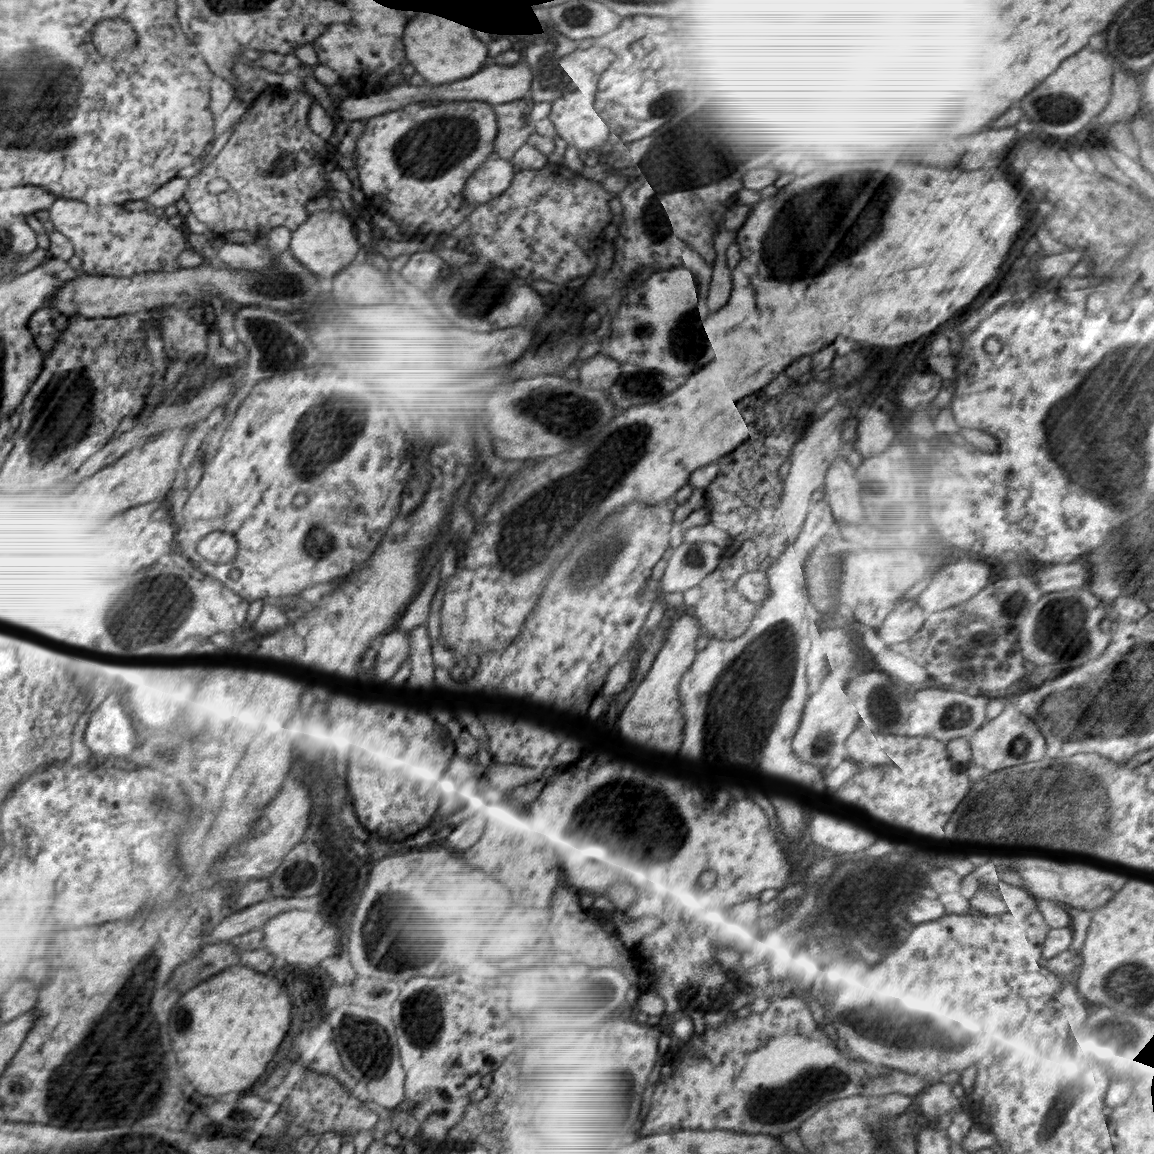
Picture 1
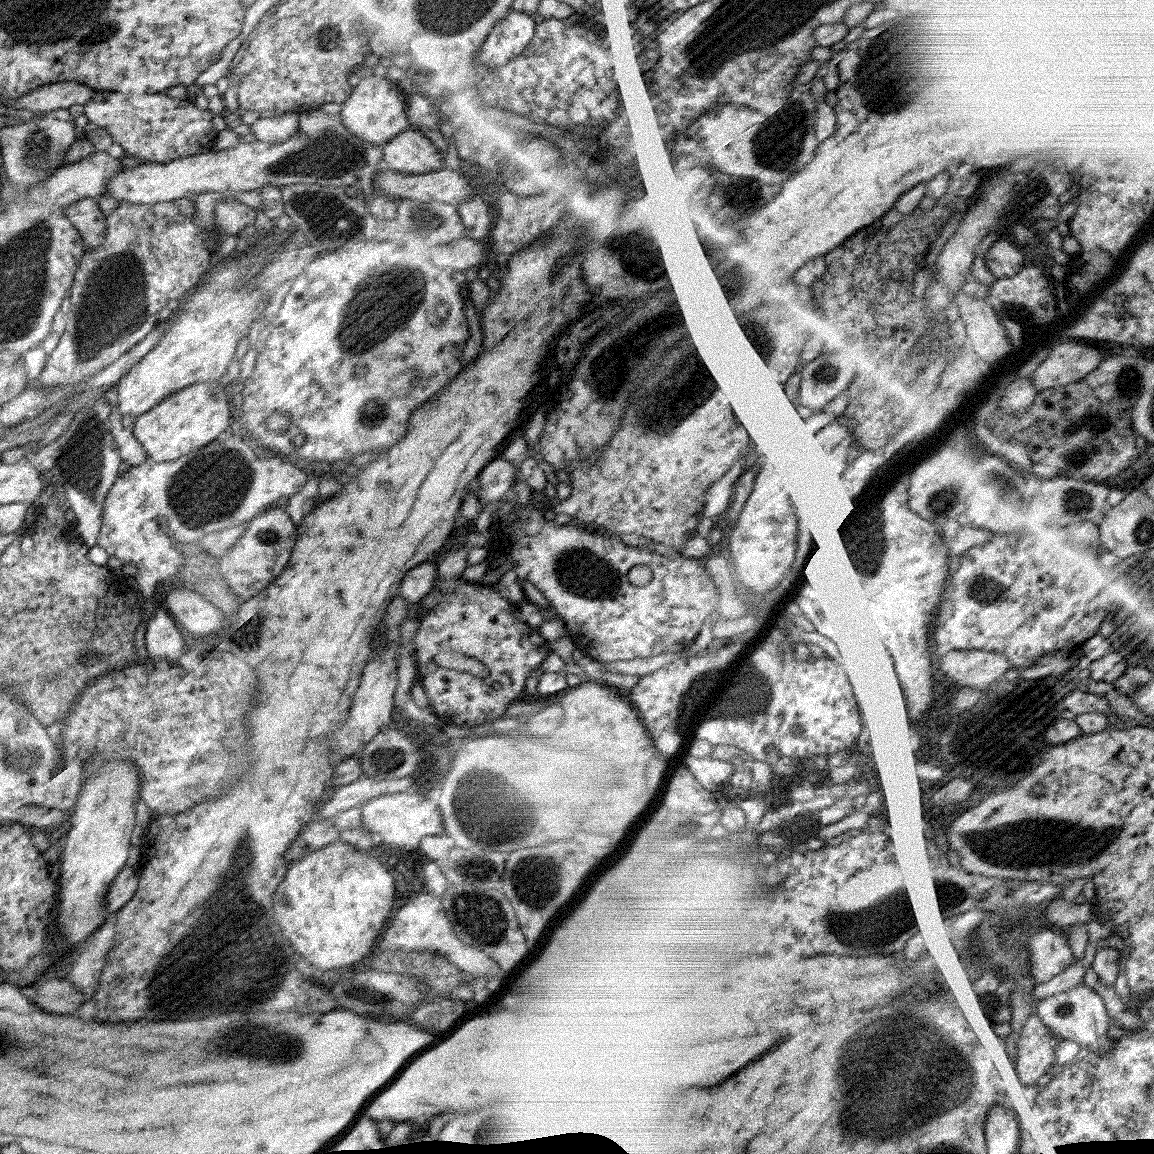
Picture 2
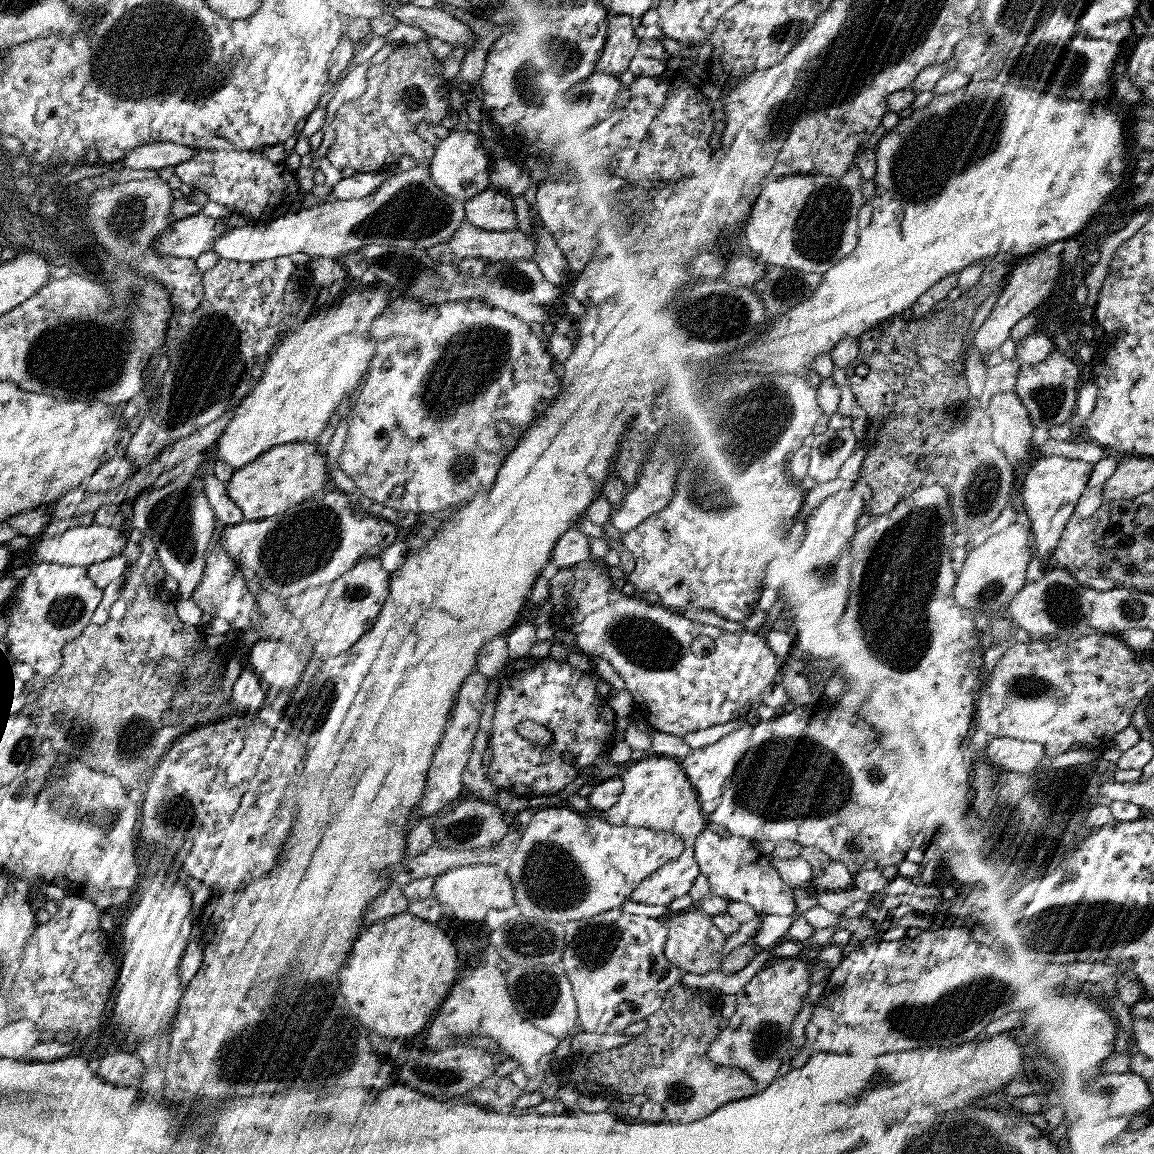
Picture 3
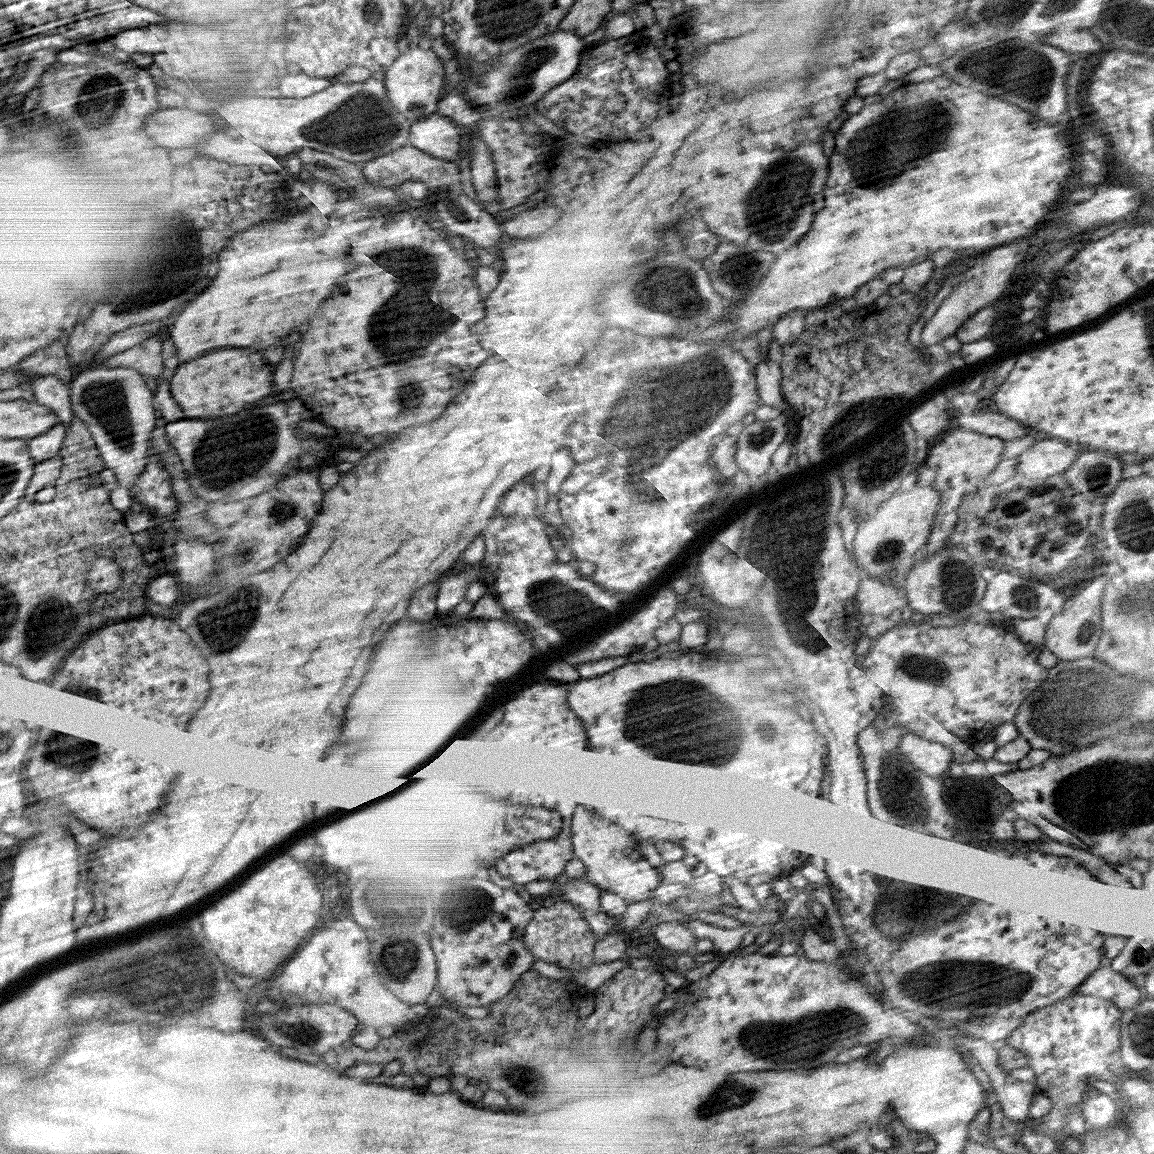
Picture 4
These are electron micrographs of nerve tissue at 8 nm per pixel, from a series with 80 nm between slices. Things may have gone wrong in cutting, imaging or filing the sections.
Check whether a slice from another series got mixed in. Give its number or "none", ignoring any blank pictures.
none

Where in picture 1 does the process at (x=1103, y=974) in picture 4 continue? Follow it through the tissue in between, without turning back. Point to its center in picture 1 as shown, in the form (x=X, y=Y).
(x=1073, y=1015)

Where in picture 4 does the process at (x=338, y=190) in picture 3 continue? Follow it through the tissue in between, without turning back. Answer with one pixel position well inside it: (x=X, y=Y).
(x=299, y=86)

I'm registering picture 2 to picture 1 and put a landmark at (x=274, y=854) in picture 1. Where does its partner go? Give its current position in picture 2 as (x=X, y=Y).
(x=356, y=738)

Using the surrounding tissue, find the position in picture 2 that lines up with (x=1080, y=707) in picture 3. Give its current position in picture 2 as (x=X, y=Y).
(x=1051, y=617)

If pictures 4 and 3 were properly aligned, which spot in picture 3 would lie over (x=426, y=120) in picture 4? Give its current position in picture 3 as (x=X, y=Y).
(x=480, y=194)

